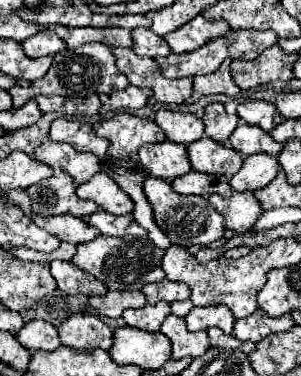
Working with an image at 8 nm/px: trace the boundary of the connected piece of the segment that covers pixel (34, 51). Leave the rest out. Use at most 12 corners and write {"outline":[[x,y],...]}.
{"outline":[[54,30],[22,42],[26,56],[50,56],[66,48]]}

